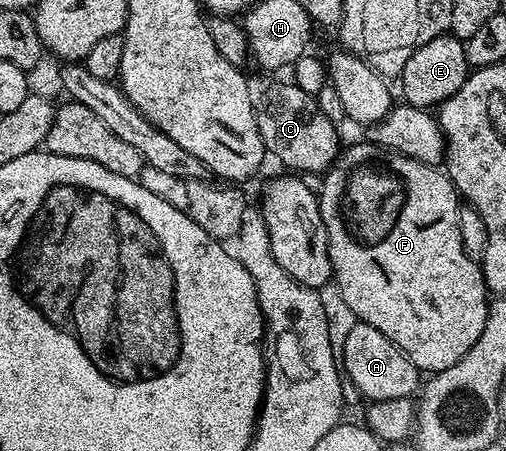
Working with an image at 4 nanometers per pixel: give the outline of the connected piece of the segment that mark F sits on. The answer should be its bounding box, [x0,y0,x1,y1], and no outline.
[317,143,490,375]

